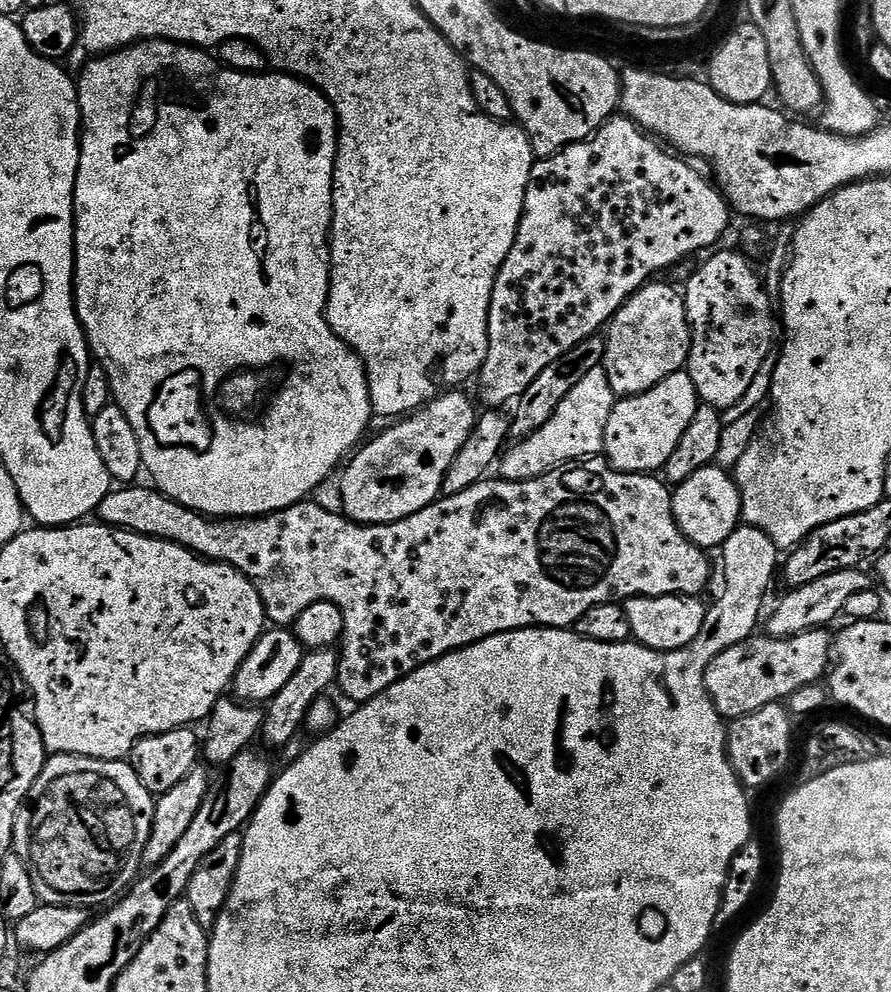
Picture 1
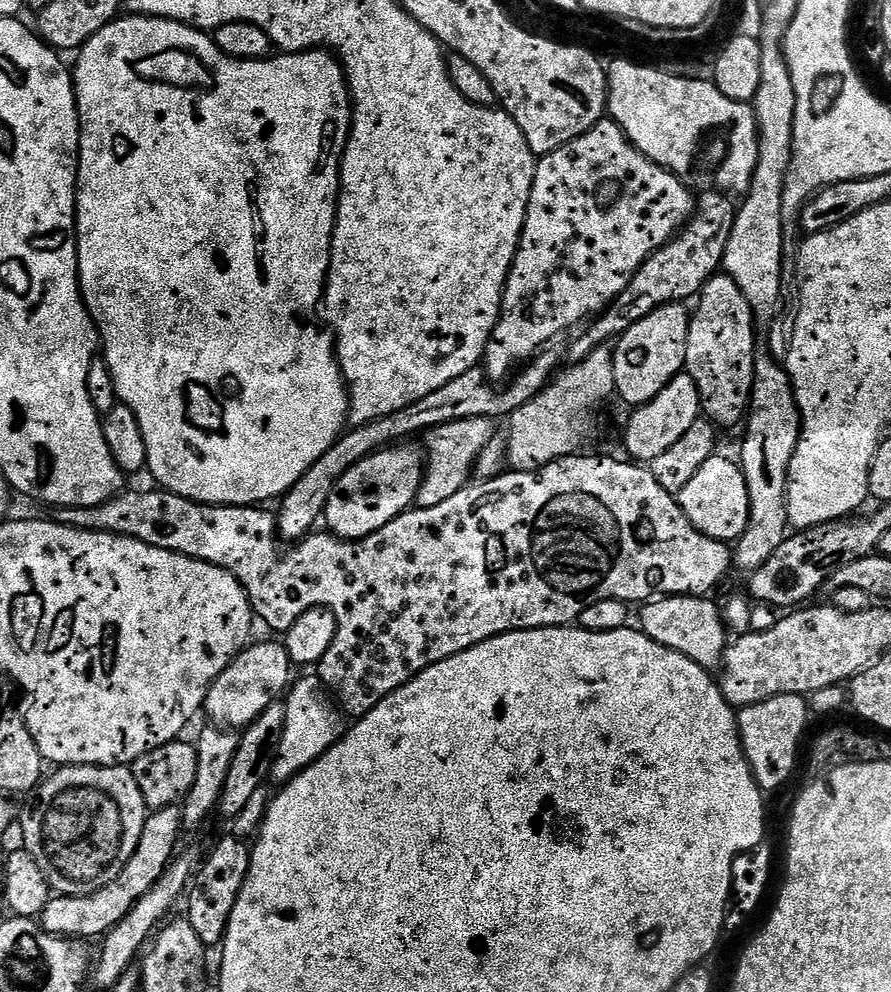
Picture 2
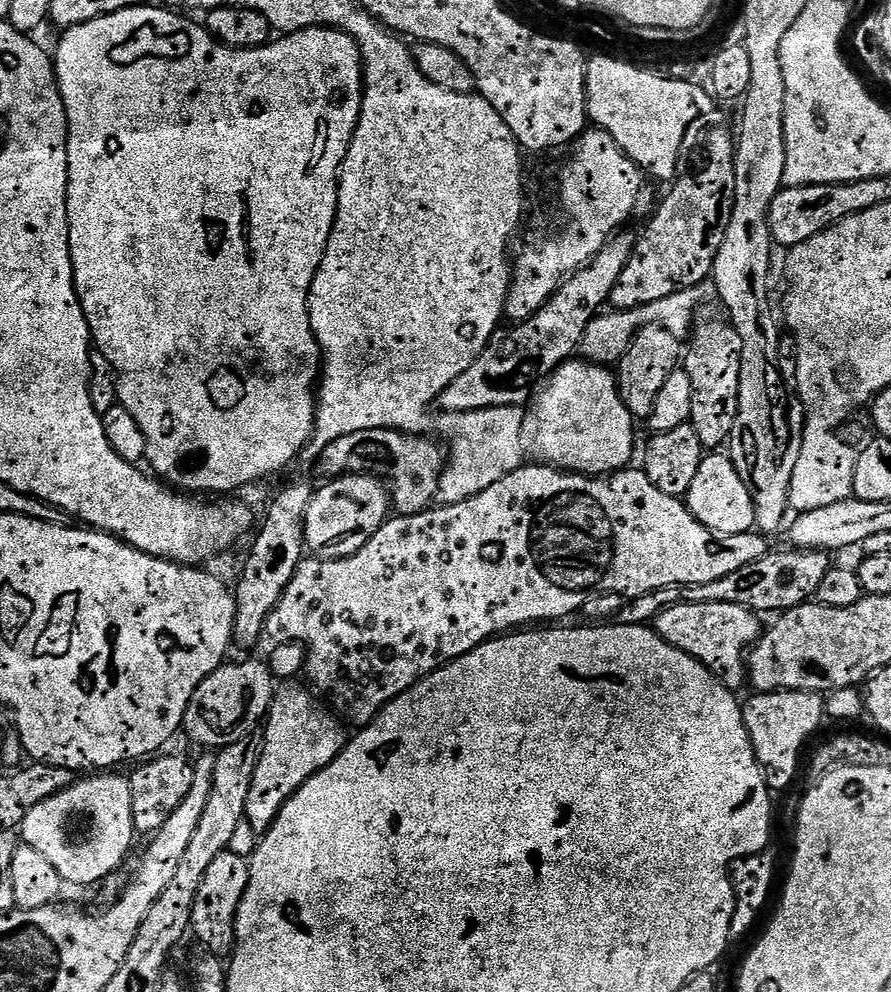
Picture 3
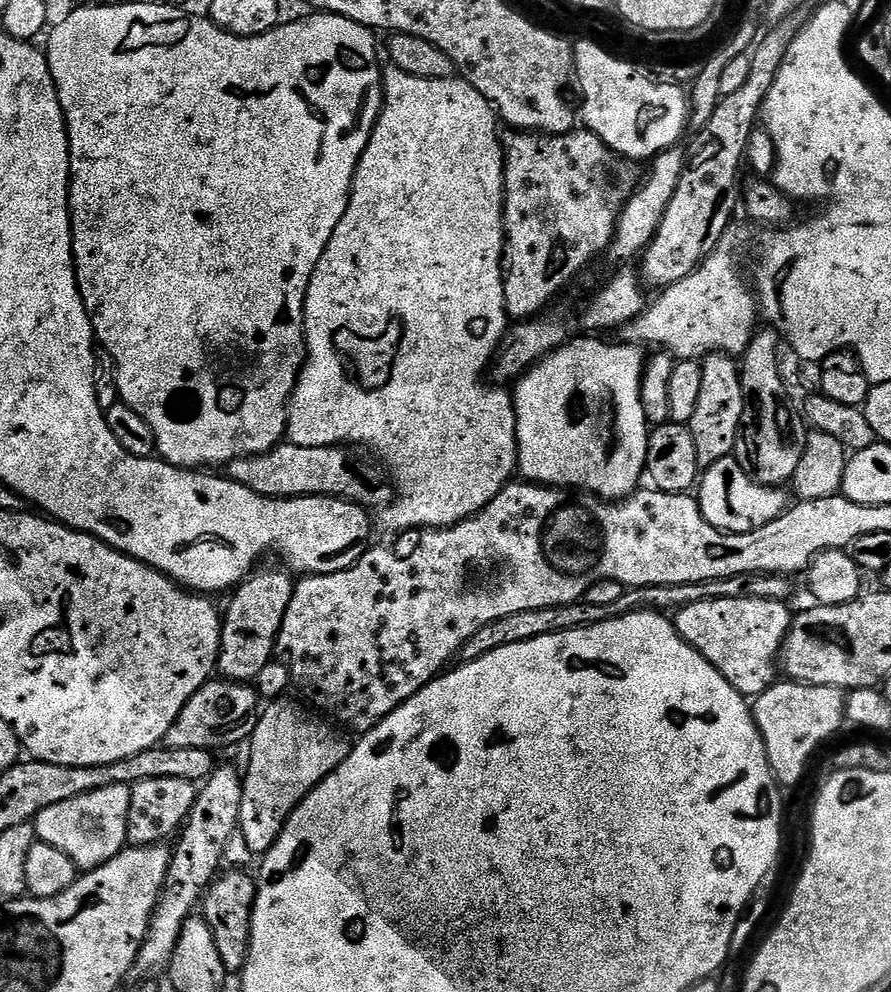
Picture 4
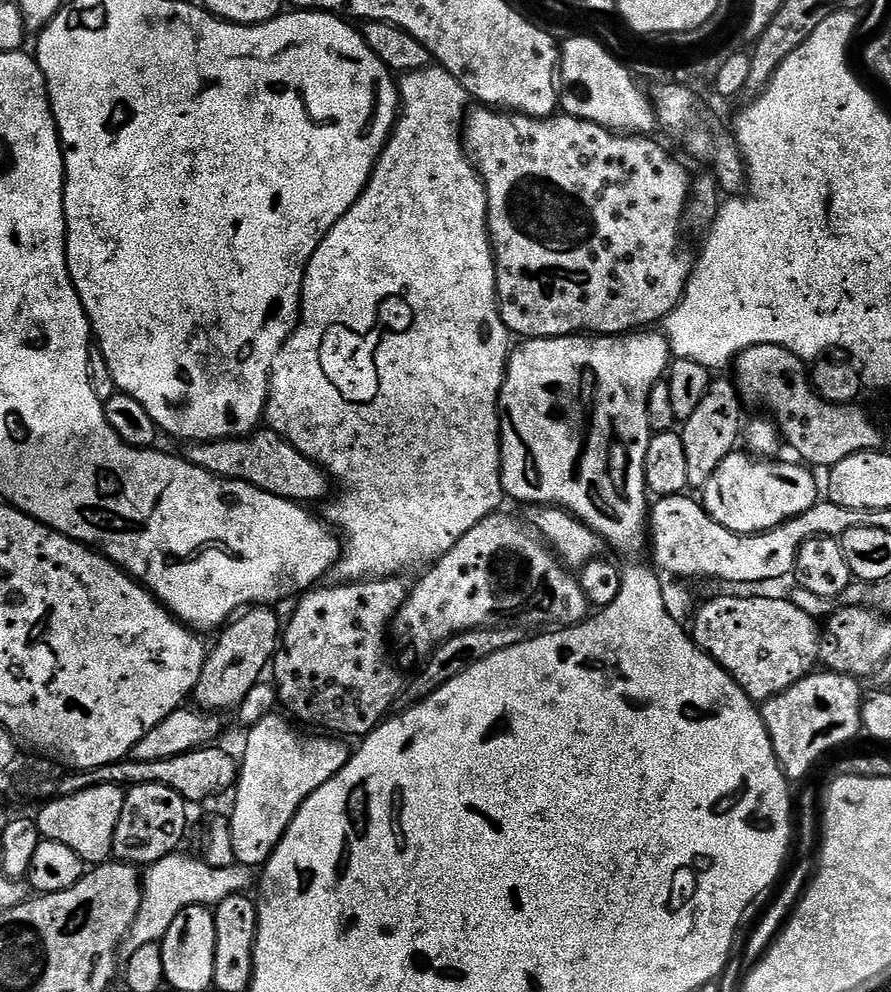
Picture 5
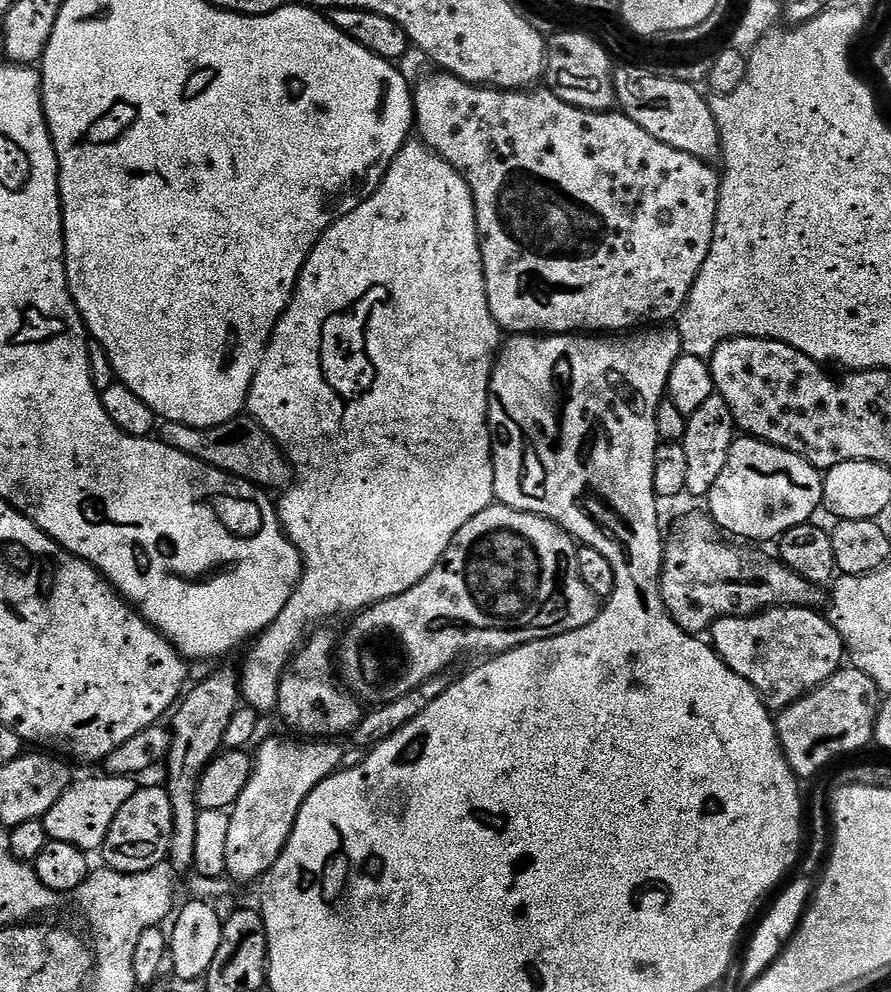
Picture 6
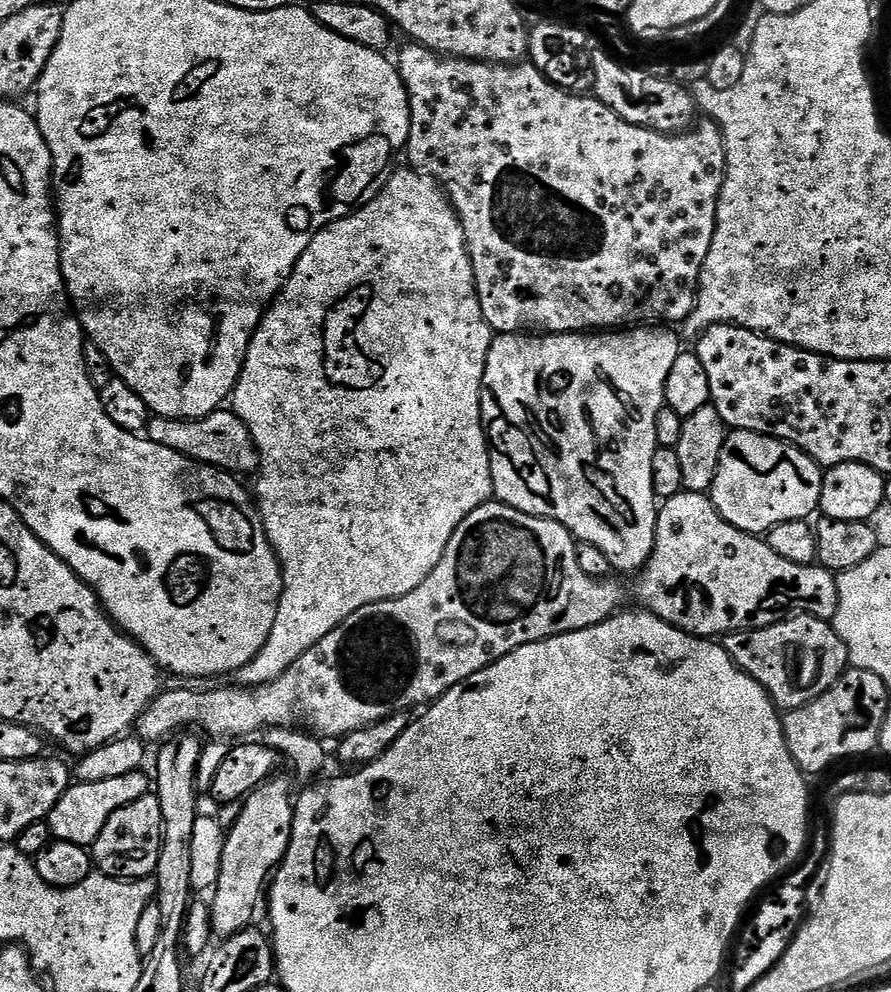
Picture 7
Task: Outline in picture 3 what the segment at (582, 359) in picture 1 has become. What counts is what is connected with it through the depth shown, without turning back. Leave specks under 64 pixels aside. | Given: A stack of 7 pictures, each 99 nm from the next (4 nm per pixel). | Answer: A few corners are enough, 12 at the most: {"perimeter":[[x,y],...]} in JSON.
{"perimeter":[[733,133],[661,202],[612,291],[641,308],[701,287],[736,201]]}

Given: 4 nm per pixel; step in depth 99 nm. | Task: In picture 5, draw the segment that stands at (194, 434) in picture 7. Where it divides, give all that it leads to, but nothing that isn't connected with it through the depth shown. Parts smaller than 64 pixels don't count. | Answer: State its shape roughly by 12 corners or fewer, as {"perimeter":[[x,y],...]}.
{"perimeter":[[283,436],[187,445],[194,466],[297,502],[330,477]]}

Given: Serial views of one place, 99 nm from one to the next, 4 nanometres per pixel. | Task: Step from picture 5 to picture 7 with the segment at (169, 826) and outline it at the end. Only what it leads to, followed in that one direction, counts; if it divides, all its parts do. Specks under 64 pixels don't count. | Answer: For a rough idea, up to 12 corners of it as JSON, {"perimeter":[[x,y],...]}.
{"perimeter":[[154,794],[114,810],[90,846],[95,871],[151,877],[162,854]]}

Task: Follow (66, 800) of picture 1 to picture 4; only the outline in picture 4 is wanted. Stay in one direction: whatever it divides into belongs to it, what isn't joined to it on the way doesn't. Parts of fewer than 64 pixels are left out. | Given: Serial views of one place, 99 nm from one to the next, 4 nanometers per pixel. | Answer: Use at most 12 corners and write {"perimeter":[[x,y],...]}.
{"perimeter":[[129,785],[46,806],[39,843],[80,870],[128,844]]}

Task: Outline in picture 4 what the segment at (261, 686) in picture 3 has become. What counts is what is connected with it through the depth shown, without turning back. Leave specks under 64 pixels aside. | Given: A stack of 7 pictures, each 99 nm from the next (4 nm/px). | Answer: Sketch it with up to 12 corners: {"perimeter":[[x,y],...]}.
{"perimeter":[[212,678],[186,702],[163,743],[228,748],[247,741],[258,693]]}

